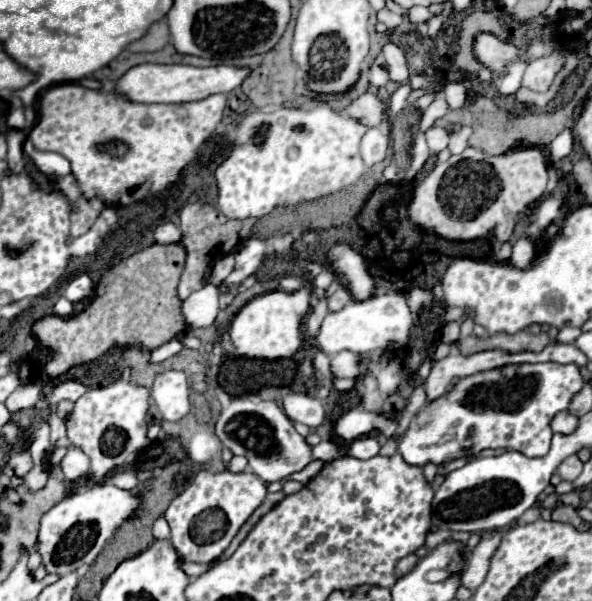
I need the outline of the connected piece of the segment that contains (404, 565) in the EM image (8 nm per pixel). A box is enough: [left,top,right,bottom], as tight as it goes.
[396,554,420,578]

